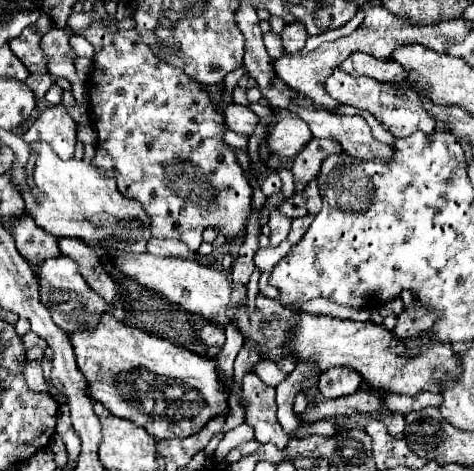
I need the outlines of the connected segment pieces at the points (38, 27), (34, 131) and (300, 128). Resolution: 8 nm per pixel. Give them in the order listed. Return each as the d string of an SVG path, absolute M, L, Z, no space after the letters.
M41 15L33 25L29 25L27 29L23 29L23 33L15 39L9 41L9 47L13 49L13 53L23 61L23 65L31 71L31 73L47 73L48 60L42 49L39 49L39 41L41 37L49 31L49 15Z
M59 103L41 111L41 115L23 135L23 139L27 143L45 141L51 145L53 151L57 151L61 159L69 159L73 157L75 143L77 143L77 123L69 115L67 107Z
M291 113L271 129L267 145L271 153L279 155L281 159L289 159L295 157L311 139L313 135L309 125L295 113Z

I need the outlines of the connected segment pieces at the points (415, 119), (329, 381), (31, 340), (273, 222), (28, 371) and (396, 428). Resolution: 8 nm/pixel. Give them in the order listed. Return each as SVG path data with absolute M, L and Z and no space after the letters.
M335 69L329 79L325 81L325 91L339 101L341 105L353 105L357 109L367 109L369 113L373 113L383 125L385 129L389 129L395 137L407 137L415 131L425 131L425 133L433 133L433 131L443 131L447 129L445 121L435 121L435 117L431 117L431 113L427 113L423 109L421 97L415 91L407 91L407 99L401 99L395 95L395 89L387 83L377 83L371 77L351 77L349 73Z
M327 369L319 377L319 391L327 399L353 395L361 387L361 377L353 369Z
M29 331L25 337L23 337L23 347L25 347L25 351L29 351L29 349L33 349L33 347L39 347L39 349L47 349L47 345L45 345L45 341L39 337L39 335L35 335L33 331Z
M271 209L271 215L269 215L269 229L271 229L269 245L271 245L271 247L277 247L281 241L287 239L289 225L291 225L291 219L289 219L289 217L281 215L279 209Z
M25 361L23 363L23 377L33 391L49 391L49 385L43 379L43 369L39 367L39 361Z
M383 413L381 421L387 425L389 433L393 433L393 435L397 435L397 437L403 437L405 417L401 417L401 415L393 415L393 413Z

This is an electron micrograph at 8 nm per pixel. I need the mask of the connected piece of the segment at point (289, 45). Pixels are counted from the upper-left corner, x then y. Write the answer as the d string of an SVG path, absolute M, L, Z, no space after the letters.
M293 23L293 25L285 25L285 29L281 31L281 41L285 47L285 53L299 53L305 47L307 41L307 31L303 23Z

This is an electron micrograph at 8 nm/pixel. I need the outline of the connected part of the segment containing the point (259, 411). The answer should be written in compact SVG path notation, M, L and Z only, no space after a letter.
M247 373L241 387L241 403L245 407L245 423L255 429L259 443L273 443L279 449L287 447L289 437L277 423L275 389L265 385L255 373Z

